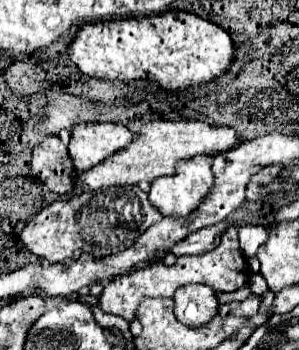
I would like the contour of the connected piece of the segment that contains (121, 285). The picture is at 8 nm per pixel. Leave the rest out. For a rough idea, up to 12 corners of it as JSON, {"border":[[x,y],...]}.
{"border":[[238,228],[206,254],[156,262],[104,286],[100,308],[130,322],[142,298],[174,298],[186,284],[246,286]]}

